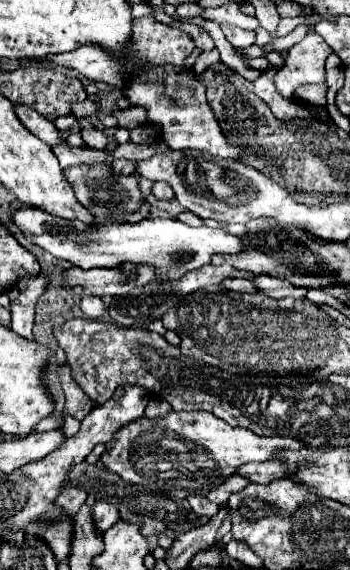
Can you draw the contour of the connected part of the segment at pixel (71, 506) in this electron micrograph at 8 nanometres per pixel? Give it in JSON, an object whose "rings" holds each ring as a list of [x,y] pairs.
{"rings":[[[71,486],[65,494],[59,496],[57,504],[59,504],[69,516],[75,516],[77,510],[81,508],[81,504],[85,504],[85,500],[87,500],[87,492],[83,492],[83,488]]]}

